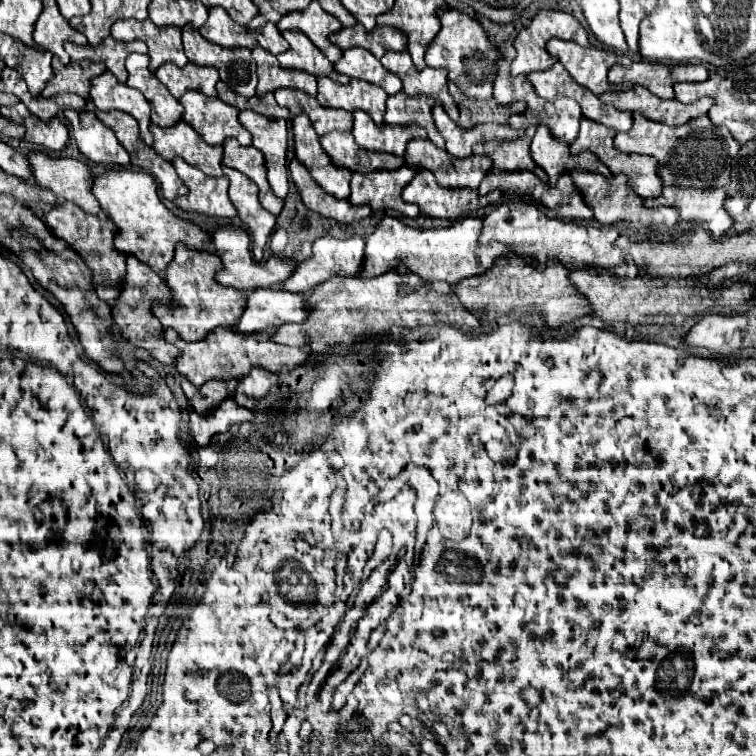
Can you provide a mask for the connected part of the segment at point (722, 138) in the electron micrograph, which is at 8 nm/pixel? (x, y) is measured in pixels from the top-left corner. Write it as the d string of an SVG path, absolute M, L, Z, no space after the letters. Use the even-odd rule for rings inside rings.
M640 112L634 114L634 128L618 132L614 144L620 152L650 154L660 162L660 176L666 184L690 184L694 188L720 188L730 182L732 158L738 154L740 144L726 128L718 128L708 116L686 122L684 126L666 126L648 120ZM688 144L694 144L694 158L688 158Z

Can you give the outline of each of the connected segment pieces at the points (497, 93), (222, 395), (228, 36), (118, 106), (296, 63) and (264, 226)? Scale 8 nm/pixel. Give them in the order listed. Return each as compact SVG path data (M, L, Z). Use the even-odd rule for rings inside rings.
M496 60L498 71L494 80L494 100L498 104L510 104L512 100L530 100L534 98L534 88L526 76L512 76L510 62Z
M210 380L200 388L196 388L194 396L190 398L190 404L198 414L204 414L212 410L218 402L232 398L236 386L238 386L238 380Z
M210 8L210 16L198 32L206 40L210 40L218 46L224 46L224 48L236 48L236 46L252 48L252 44L256 44L254 34L250 34L250 32L240 34L234 20L228 16L228 12L224 8Z
M104 72L92 80L90 98L98 110L104 110L104 112L122 110L122 112L128 112L130 116L134 116L138 120L140 138L148 146L154 144L150 130L148 130L148 126L150 126L150 104L142 96L142 92L138 92L136 88L130 88L126 84L118 84L118 80L110 72Z
M282 32L290 48L282 54L278 54L278 62L282 68L298 68L304 72L310 72L314 76L330 76L332 80L340 84L348 84L350 78L334 72L330 60L312 44L312 40L302 32Z
M224 168L224 174L230 180L230 190L228 190L230 202L238 210L238 218L242 220L242 224L250 234L254 258L262 260L262 250L270 234L274 232L276 216L262 208L258 200L258 188L252 184L252 180L248 180L242 172L234 168Z

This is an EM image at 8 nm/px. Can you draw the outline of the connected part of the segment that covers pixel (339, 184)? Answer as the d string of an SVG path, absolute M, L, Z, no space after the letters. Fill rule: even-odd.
M298 114L292 120L294 142L296 142L296 158L310 168L314 180L332 196L348 198L350 196L350 178L352 172L348 168L338 168L332 164L330 156L320 146L320 136L314 132L312 122L306 114Z

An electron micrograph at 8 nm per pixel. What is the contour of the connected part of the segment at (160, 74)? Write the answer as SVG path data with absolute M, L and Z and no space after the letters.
M164 64L156 70L156 78L166 84L170 94L174 98L180 98L188 90L198 90L204 92L210 98L216 98L216 82L218 82L218 72L216 68L208 66L196 66L196 64L186 64L184 68L178 68L174 64Z

